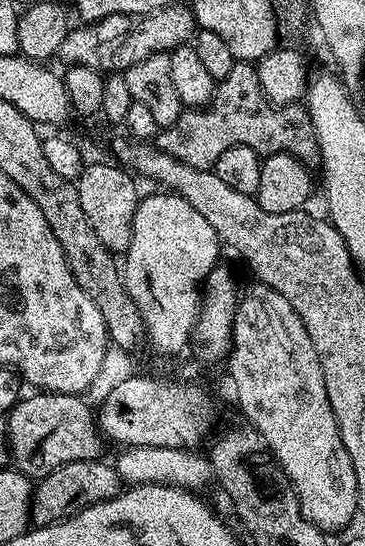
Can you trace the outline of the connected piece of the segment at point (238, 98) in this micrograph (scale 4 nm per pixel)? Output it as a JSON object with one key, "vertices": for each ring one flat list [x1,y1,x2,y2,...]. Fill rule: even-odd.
{"vertices":[[250,61,235,62,232,73,215,86,214,97,207,106,183,110,172,126,159,130,152,143,161,154,170,155,178,163,205,171,213,168,220,153,236,145,246,145,259,157,291,155,307,165,317,164,320,159,309,110,298,103,271,103,260,85,257,66]]}

